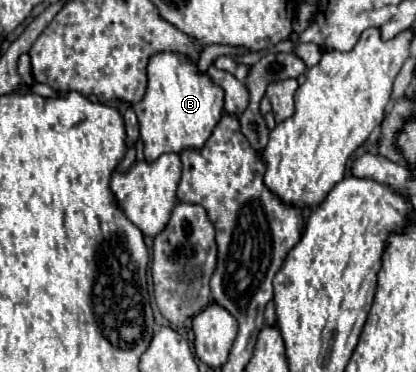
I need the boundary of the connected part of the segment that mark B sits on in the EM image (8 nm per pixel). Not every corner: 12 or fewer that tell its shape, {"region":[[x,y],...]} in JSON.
{"region":[[178,53],[134,105],[148,163],[200,149],[224,91]]}

